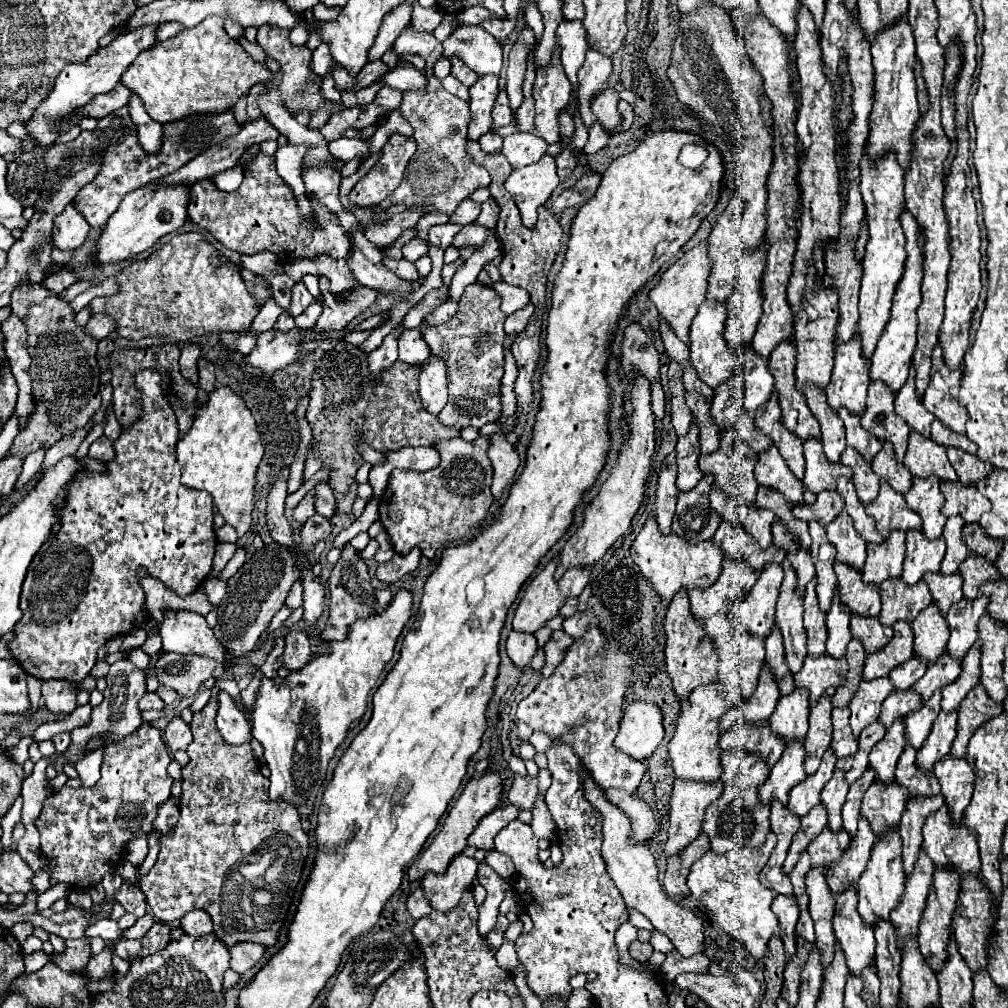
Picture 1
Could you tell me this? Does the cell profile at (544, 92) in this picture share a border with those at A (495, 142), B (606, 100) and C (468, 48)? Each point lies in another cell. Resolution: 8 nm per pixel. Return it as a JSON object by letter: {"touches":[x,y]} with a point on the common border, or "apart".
{"A":"apart","B":"apart","C":"apart"}

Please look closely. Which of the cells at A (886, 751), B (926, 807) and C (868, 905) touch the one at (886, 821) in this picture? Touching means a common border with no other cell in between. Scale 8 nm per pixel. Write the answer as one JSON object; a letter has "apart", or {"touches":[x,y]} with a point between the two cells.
{"A":{"touches":[884,783]},"B":{"touches":[901,814]},"C":{"touches":[886,835]}}

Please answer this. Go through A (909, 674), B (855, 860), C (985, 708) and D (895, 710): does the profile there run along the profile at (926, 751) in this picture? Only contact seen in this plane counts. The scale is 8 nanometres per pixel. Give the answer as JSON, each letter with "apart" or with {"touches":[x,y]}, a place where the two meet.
{"A":"apart","B":"apart","C":{"touches":[955,734]},"D":"apart"}

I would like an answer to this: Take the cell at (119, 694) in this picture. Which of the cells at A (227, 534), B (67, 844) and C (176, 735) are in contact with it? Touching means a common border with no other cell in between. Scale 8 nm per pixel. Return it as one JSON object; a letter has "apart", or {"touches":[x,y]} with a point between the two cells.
{"A":"apart","B":{"touches":[126,735]},"C":"apart"}

